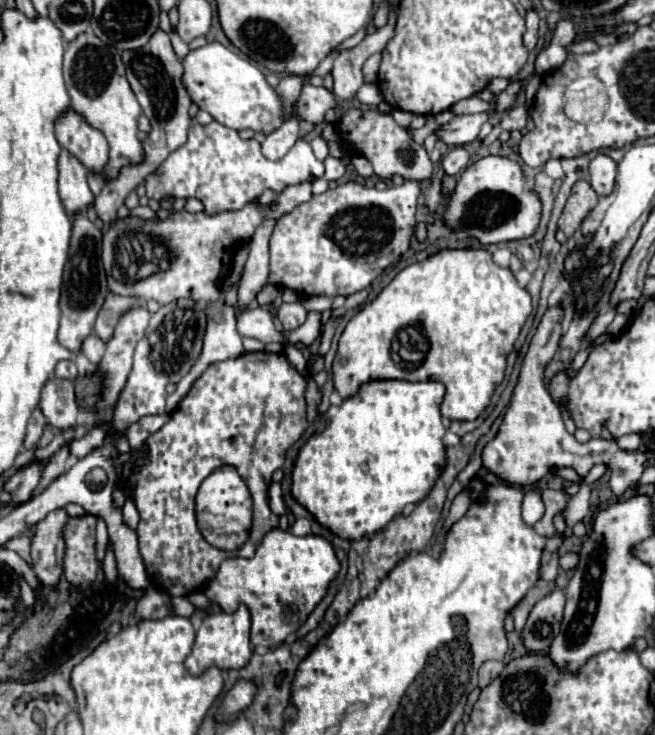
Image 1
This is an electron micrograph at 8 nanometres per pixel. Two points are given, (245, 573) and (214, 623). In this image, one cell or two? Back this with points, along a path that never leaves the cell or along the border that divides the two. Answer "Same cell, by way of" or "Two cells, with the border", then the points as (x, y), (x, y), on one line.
Two cells, with the border (221, 611), (233, 613), (240, 608), (241, 604), (245, 604), (251, 615), (250, 643), (254, 649)

